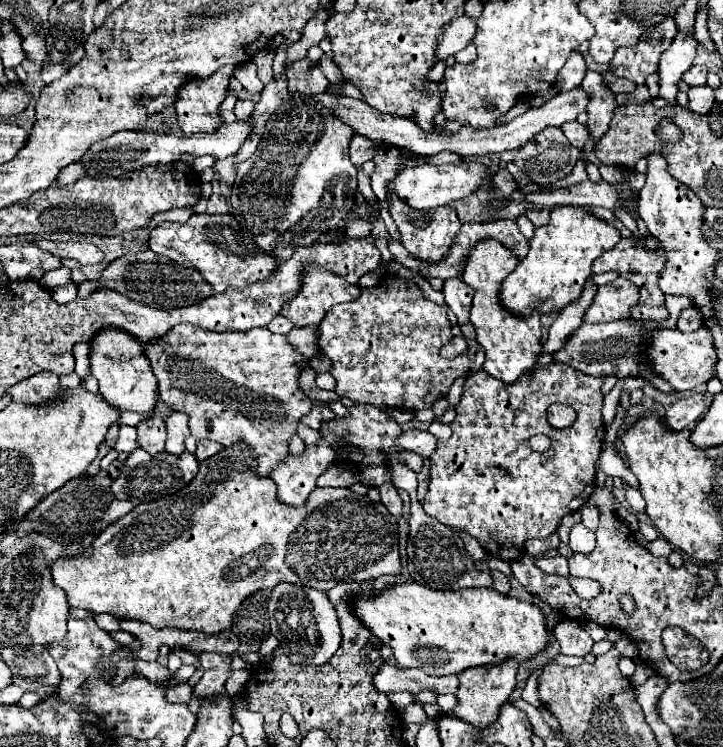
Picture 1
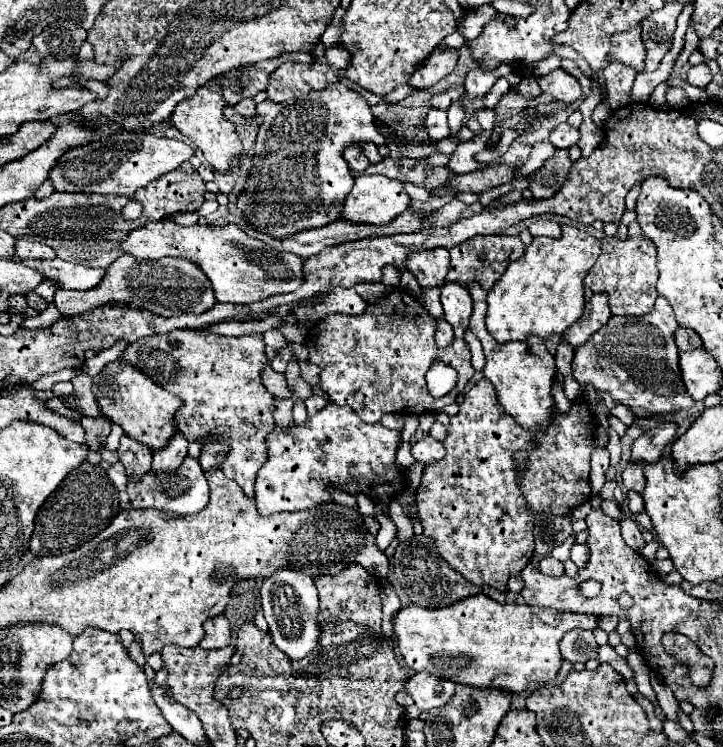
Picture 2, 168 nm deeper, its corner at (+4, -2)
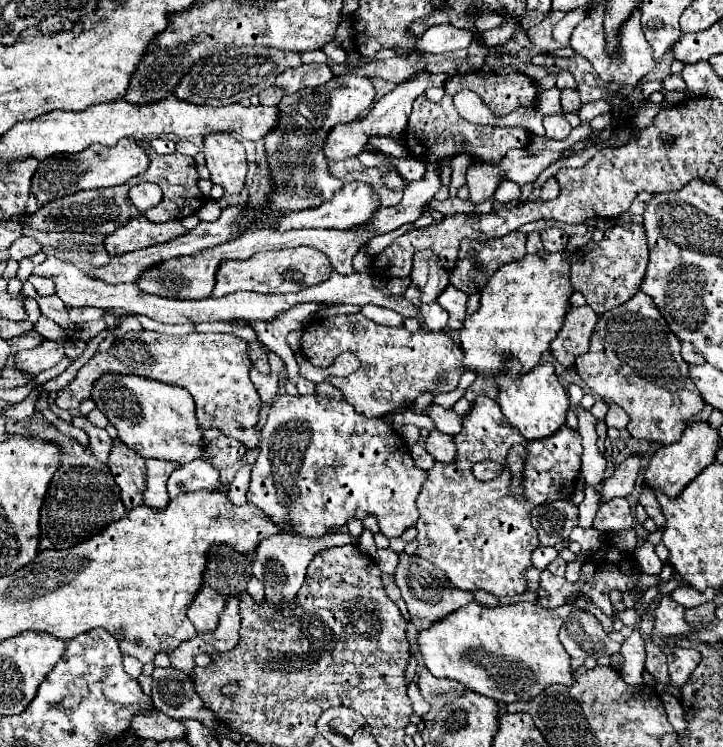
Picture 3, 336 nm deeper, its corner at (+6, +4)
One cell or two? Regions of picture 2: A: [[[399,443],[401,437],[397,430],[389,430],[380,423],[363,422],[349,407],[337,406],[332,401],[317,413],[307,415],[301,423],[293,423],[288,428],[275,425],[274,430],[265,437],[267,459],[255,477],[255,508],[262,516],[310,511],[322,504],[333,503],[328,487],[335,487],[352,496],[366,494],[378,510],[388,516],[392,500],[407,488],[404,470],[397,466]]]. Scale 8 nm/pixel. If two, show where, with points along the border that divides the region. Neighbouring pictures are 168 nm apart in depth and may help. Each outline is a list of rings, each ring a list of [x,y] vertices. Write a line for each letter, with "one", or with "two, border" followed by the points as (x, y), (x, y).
A: one

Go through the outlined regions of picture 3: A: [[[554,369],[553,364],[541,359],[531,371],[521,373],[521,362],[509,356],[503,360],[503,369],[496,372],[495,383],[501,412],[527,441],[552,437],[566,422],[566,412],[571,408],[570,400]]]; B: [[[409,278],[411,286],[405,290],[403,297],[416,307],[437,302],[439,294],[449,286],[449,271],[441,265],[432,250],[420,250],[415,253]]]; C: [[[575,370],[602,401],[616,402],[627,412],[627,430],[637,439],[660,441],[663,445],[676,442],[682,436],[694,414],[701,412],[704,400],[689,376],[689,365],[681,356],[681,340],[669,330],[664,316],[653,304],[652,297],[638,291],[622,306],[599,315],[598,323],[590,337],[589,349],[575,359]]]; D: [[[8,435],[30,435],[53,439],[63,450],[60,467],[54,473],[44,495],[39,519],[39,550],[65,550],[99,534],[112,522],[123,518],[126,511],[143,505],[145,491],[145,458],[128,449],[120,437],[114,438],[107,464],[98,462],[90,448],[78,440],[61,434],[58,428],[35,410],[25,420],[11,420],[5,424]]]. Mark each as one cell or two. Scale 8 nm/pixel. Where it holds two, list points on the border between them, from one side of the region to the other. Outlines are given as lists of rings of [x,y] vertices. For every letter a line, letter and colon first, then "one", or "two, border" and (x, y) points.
A: one
B: one
C: one
D: two, border (107, 464), (107, 468), (119, 489), (122, 505), (127, 510)

